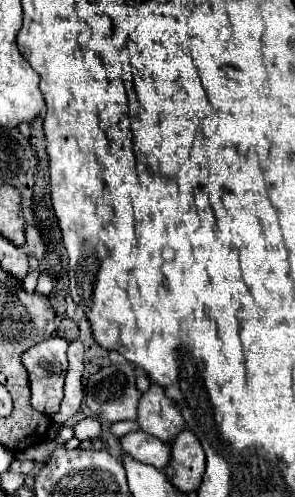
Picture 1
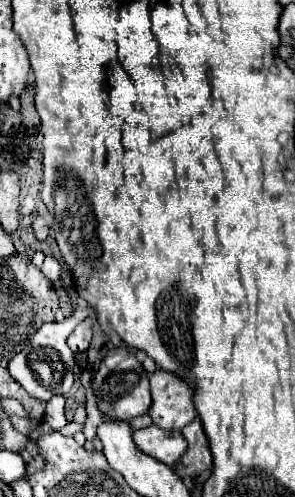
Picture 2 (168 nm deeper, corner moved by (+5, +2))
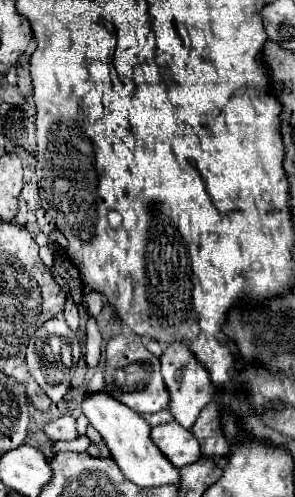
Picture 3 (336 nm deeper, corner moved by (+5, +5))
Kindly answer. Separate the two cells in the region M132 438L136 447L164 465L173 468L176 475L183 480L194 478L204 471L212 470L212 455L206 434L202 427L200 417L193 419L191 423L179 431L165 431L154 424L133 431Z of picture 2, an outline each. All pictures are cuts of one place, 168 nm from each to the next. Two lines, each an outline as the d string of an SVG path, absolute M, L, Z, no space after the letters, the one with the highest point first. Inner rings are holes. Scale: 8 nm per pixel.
M197 416L191 423L184 426L181 434L186 440L187 448L173 466L176 475L183 480L189 480L204 471L212 470L210 446L200 417Z
M154 424L133 431L132 438L140 451L171 468L187 448L181 432L165 431Z

